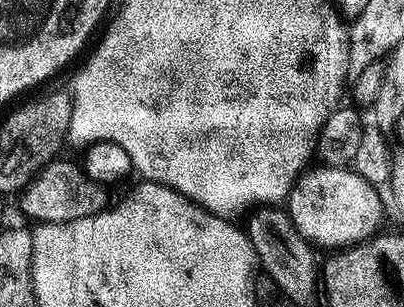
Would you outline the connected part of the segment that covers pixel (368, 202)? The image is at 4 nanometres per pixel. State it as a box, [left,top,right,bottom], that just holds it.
[285,166,383,250]

